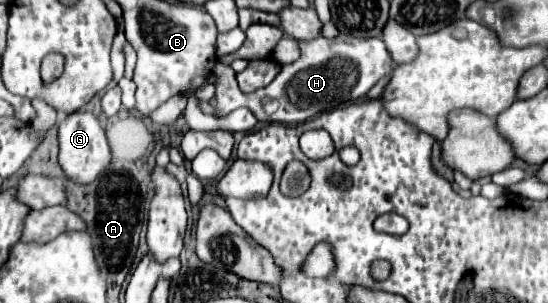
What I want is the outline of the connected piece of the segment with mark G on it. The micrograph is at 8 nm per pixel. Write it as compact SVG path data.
M75 111L69 113L65 119L61 119L57 127L59 127L59 163L65 175L75 183L95 181L111 159L105 129L101 127L99 119L89 111Z

